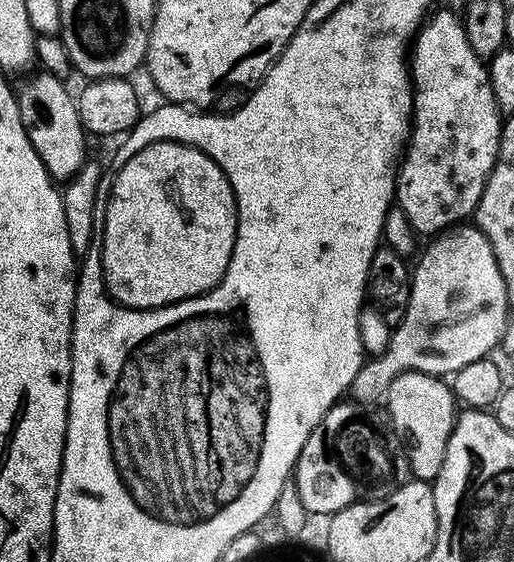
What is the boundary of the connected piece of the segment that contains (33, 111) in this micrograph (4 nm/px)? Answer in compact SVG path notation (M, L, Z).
M37 71L37 76L29 75L21 88L18 88L16 101L20 117L24 123L26 134L46 170L57 182L67 182L73 174L84 165L86 153L84 153L84 139L86 133L80 121L80 110L77 101L67 92L65 81L57 76L51 76L49 72Z

